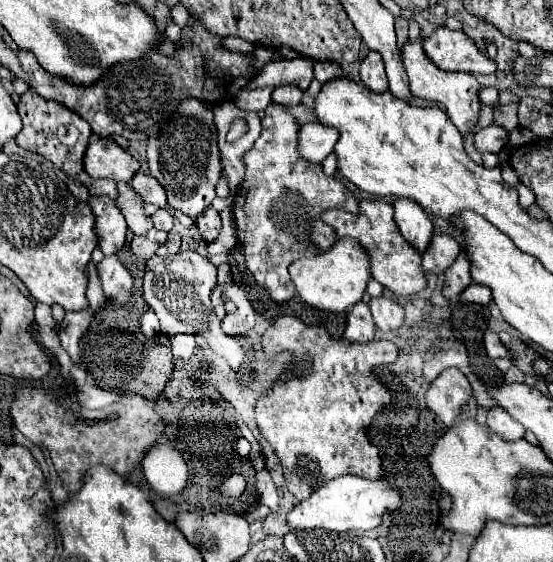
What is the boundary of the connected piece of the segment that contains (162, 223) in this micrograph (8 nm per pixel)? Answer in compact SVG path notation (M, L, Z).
M159 209L151 219L153 219L153 225L157 229L163 229L167 233L173 229L173 217L171 217L171 213L167 209Z

